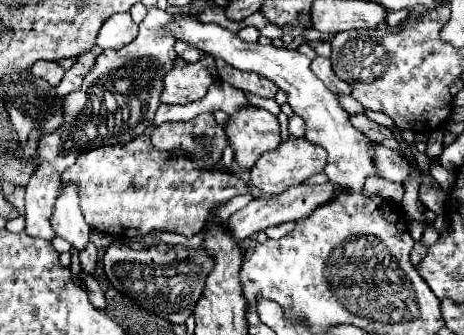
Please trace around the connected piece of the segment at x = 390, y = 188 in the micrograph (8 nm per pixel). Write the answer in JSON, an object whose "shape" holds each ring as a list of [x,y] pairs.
{"shape":[[[369,177],[365,183],[365,193],[379,193],[381,197],[387,197],[387,201],[399,203],[399,197],[403,197],[403,185],[395,185],[393,181],[381,177]]]}

